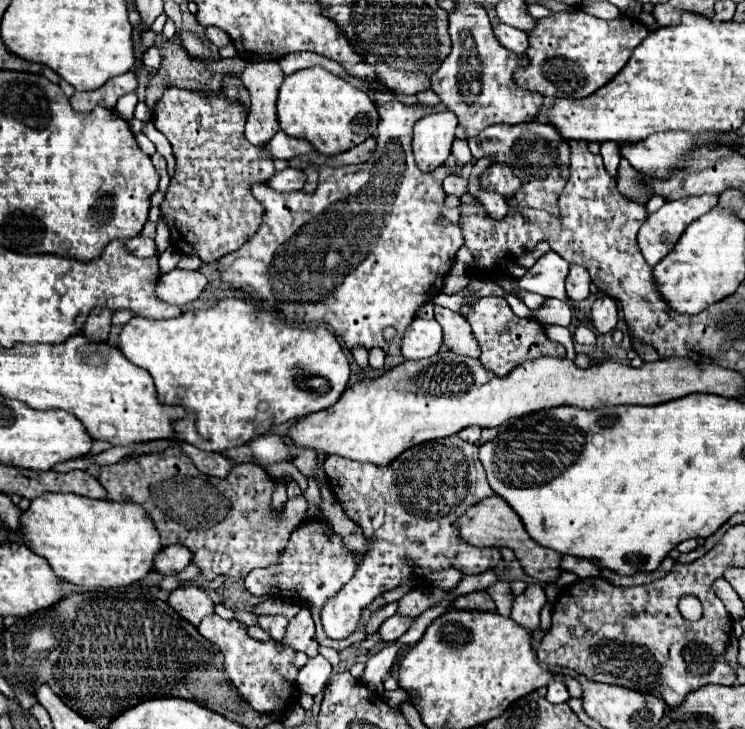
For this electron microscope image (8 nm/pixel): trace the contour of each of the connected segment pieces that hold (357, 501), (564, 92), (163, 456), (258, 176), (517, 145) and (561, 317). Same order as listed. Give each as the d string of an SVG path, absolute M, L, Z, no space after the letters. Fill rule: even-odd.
M452 435L420 443L404 451L390 465L360 463L328 455L324 473L336 501L348 511L348 517L362 527L368 539L368 553L358 557L360 569L348 585L320 609L322 627L330 639L346 639L352 635L360 623L362 611L376 595L386 593L412 577L412 567L404 561L406 557L420 569L436 571L454 567L466 575L504 565L498 547L480 549L460 537L458 517L478 501L494 495L478 459L478 445Z
M582 9L552 13L548 17L536 19L532 31L528 31L528 49L524 55L530 65L520 65L514 71L514 81L518 87L536 91L550 97L582 99L592 95L596 89L606 85L628 61L632 49L644 41L648 29L628 17L620 15L616 19L604 21ZM556 59L556 65L544 65Z
M172 447L160 453L124 457L114 465L102 465L98 481L106 489L108 499L144 505L154 519L162 545L182 543L192 549L194 563L210 581L218 575L244 579L252 569L272 565L276 553L288 543L288 531L308 515L304 495L288 499L282 511L274 511L270 507L274 481L258 465L244 463L226 479L208 477L180 449Z
M168 87L154 107L154 125L168 137L176 157L176 175L170 181L164 203L160 205L166 225L178 227L180 233L186 235L186 241L174 241L172 245L186 255L198 255L204 263L218 261L222 255L240 249L240 245L244 245L248 237L256 233L264 213L264 207L252 197L250 187L254 183L266 183L274 173L272 157L262 155L264 147L248 145L244 137L246 109L242 105L224 101L224 95L194 97L184 89Z
M518 123L518 125L492 125L480 135L468 139L474 159L484 155L494 155L496 163L506 163L514 169L516 177L522 181L522 189L516 193L514 203L520 207L546 209L548 213L558 213L558 195L568 181L570 169L570 145L552 129L552 125L542 123Z
M548 299L540 309L532 311L532 313L540 323L552 323L552 325L568 327L572 321L572 309L568 307L566 301L560 301L560 299Z

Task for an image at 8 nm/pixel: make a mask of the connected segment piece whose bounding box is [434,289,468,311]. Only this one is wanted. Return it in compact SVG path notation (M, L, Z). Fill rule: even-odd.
M462 289L462 291L456 293L456 295L444 295L444 293L440 293L434 301L436 301L436 305L444 305L444 307L448 307L448 309L452 309L452 311L460 311L460 305L464 303L466 293L468 293L468 289Z

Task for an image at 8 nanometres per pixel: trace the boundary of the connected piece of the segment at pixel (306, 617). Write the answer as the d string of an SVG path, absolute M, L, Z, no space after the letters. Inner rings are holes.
M300 611L294 619L288 623L288 631L282 639L286 645L292 645L296 651L304 651L308 657L318 654L319 644L314 639L314 621L310 617L310 611Z

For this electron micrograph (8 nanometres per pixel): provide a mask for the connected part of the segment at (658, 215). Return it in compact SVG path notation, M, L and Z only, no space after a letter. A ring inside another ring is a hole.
M700 195L700 197L682 197L676 201L666 201L656 213L650 213L648 219L644 221L644 225L638 231L638 245L640 251L644 255L644 259L648 261L648 265L658 265L678 243L680 235L684 233L684 229L696 221L698 217L702 217L704 213L708 213L712 207L718 205L718 195Z

